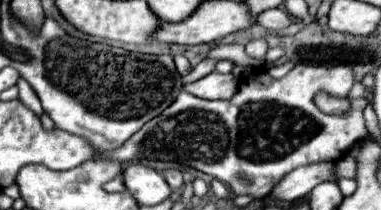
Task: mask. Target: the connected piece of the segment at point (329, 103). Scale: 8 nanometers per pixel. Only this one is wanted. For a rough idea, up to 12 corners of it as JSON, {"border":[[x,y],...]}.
{"border":[[320,92],[314,102],[326,114],[340,114],[346,100]]}

